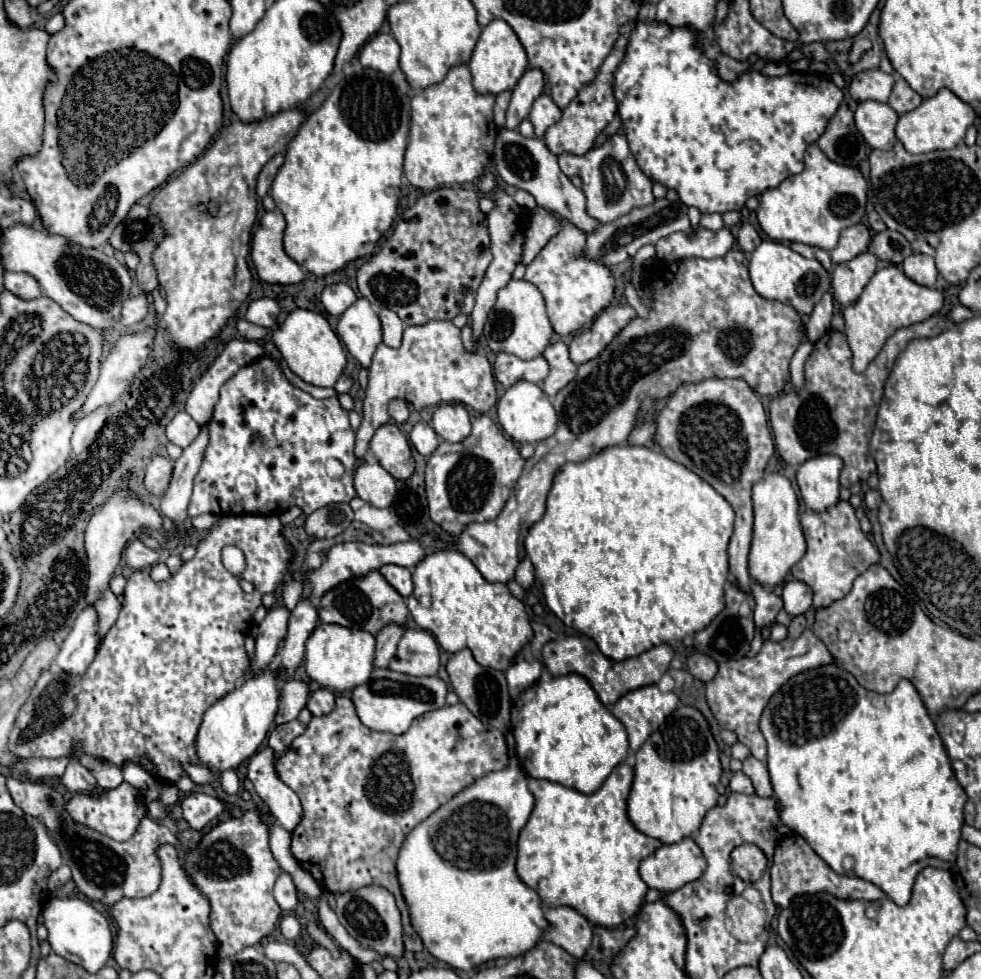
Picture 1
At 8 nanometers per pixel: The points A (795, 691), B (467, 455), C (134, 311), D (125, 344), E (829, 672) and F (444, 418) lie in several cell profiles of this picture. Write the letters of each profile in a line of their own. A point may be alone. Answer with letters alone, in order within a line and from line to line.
A E
B
C
D
F

